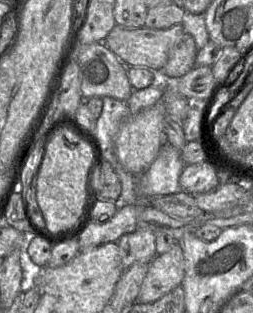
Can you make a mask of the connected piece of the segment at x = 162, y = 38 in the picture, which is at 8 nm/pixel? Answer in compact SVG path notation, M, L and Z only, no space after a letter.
M181 23L168 29L128 28L116 24L104 43L126 66L161 70L171 48L184 33Z

